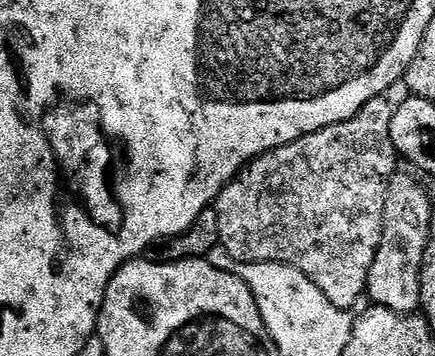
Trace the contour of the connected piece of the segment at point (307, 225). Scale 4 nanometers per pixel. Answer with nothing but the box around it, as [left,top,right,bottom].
[214,97,398,311]

